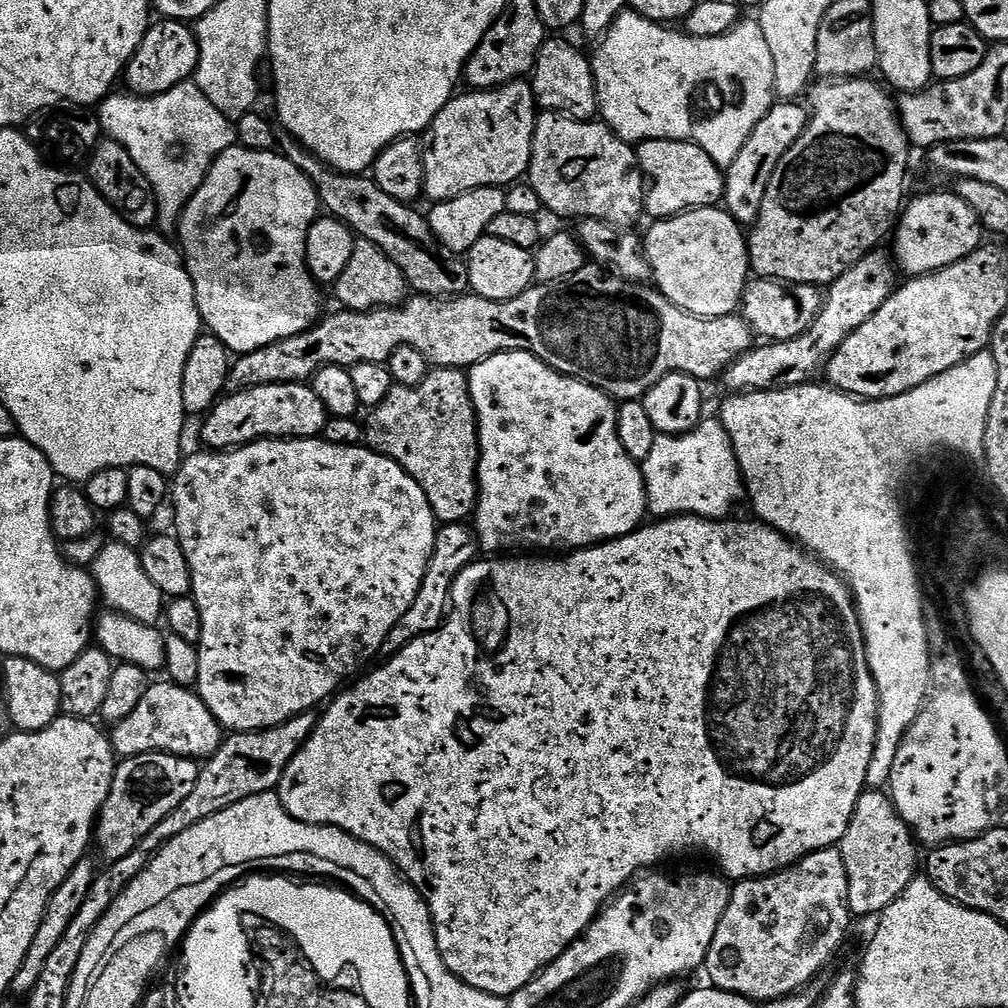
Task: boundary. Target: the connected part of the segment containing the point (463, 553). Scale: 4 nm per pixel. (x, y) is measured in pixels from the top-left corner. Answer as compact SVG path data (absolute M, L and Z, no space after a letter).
M467 523L445 524L437 531L434 542L434 554L428 563L428 573L423 578L419 587L418 597L410 610L399 620L398 625L386 638L386 642L380 647L379 657L388 659L396 655L414 638L424 636L428 632L439 628L443 624L450 604L453 582L457 574L468 564L473 563L478 556L478 541L476 533Z

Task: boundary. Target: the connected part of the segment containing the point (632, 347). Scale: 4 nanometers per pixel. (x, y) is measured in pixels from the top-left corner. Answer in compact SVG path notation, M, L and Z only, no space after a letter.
M585 266L578 270L568 280L560 280L556 284L537 283L535 286L526 289L522 294L518 294L513 300L487 300L475 294L465 294L453 296L451 298L433 298L431 296L413 295L407 302L395 308L374 308L370 312L349 312L339 310L332 317L321 319L319 322L307 328L304 332L299 332L296 336L291 336L285 340L274 342L262 350L245 352L237 355L232 362L232 368L228 372L229 393L241 392L243 388L257 388L258 386L270 386L271 384L302 384L311 381L312 377L324 368L329 368L331 364L339 368L351 370L354 365L362 362L374 362L375 364L387 364L388 360L402 346L410 346L426 358L432 368L458 368L467 370L478 362L490 358L499 352L532 352L542 362L546 362L554 370L558 370L564 376L573 376L576 380L586 382L598 390L602 390L607 396L612 397L617 402L626 400L640 400L648 391L655 386L659 380L666 378L666 374L671 372L684 372L692 376L695 380L707 382L715 378L723 377L724 372L736 361L739 356L744 356L751 352L754 347L754 333L749 324L744 321L743 315L733 314L731 316L695 316L686 310L679 308L674 302L670 302L660 293L659 288L649 286L644 282L633 282L625 280L615 274L609 274L600 266Z

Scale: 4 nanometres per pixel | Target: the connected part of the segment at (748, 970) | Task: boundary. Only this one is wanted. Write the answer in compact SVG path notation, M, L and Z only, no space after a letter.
M839 847L819 848L816 852L809 852L795 864L767 876L757 876L741 880L732 889L732 897L726 906L726 914L722 914L722 922L718 922L718 930L714 934L714 942L710 942L710 950L706 961L706 973L710 979L711 987L721 988L727 992L737 992L749 996L751 1000L777 1000L783 996L799 993L800 989L825 971L824 967L836 956L836 951L844 944L844 935L848 932L848 875L844 859Z

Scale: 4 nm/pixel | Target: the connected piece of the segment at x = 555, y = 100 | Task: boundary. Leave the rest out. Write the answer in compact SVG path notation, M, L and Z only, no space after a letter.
M545 39L544 45L530 73L532 93L543 111L560 112L571 120L591 121L597 115L596 83L592 73L592 61L583 56L568 40Z

